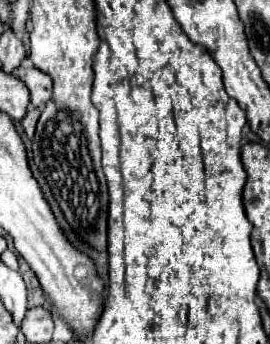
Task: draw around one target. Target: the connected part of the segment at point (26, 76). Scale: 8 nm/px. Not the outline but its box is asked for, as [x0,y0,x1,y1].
[16,63,52,109]

